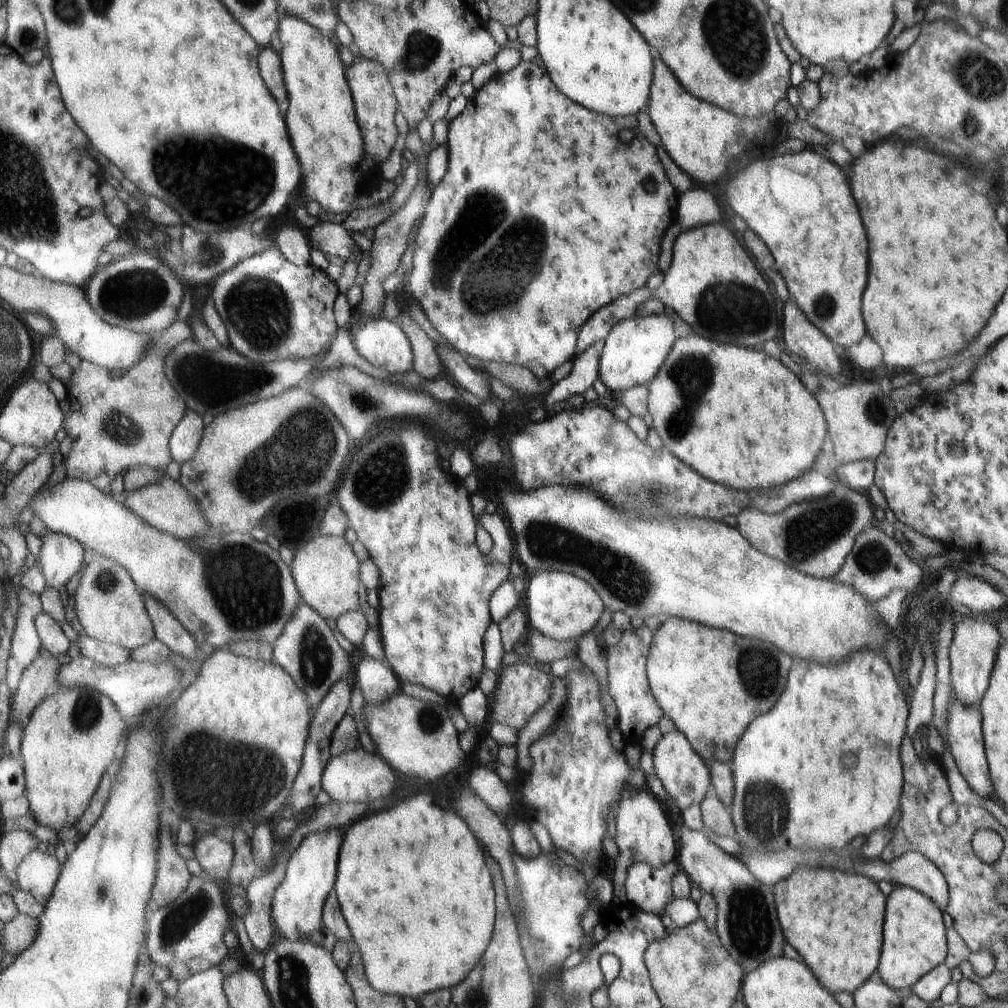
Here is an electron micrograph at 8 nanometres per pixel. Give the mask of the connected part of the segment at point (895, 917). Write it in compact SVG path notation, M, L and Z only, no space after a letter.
M904 885L894 886L887 897L883 922L883 943L878 972L890 988L906 988L918 982L947 957L947 928L942 911L925 894Z

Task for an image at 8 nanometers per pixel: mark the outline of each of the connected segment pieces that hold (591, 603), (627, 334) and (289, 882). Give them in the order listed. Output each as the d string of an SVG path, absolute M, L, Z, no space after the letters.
M540 571L530 579L528 592L528 616L530 626L535 626L541 633L555 641L573 641L590 634L602 620L606 612L605 600L601 593L590 584L589 580L566 571Z
M665 312L661 316L636 316L622 321L606 340L599 372L602 382L611 393L650 384L665 366L677 340L676 323Z
M339 829L310 834L293 852L286 878L281 882L273 900L272 916L279 932L286 939L300 941L302 934L314 934L325 926L325 906L333 890L337 888L339 863L344 834Z

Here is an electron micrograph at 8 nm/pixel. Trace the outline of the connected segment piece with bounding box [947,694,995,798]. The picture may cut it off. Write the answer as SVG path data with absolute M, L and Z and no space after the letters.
M953 694L950 701L950 712L948 715L948 744L950 744L950 752L958 766L960 774L964 776L964 780L968 786L980 796L980 798L989 798L995 794L994 787L989 773L989 764L985 755L985 746L983 743L983 730L981 725L981 714L978 707L965 706L958 702Z

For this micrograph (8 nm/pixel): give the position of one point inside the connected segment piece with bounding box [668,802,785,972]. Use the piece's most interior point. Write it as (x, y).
(747, 924)

